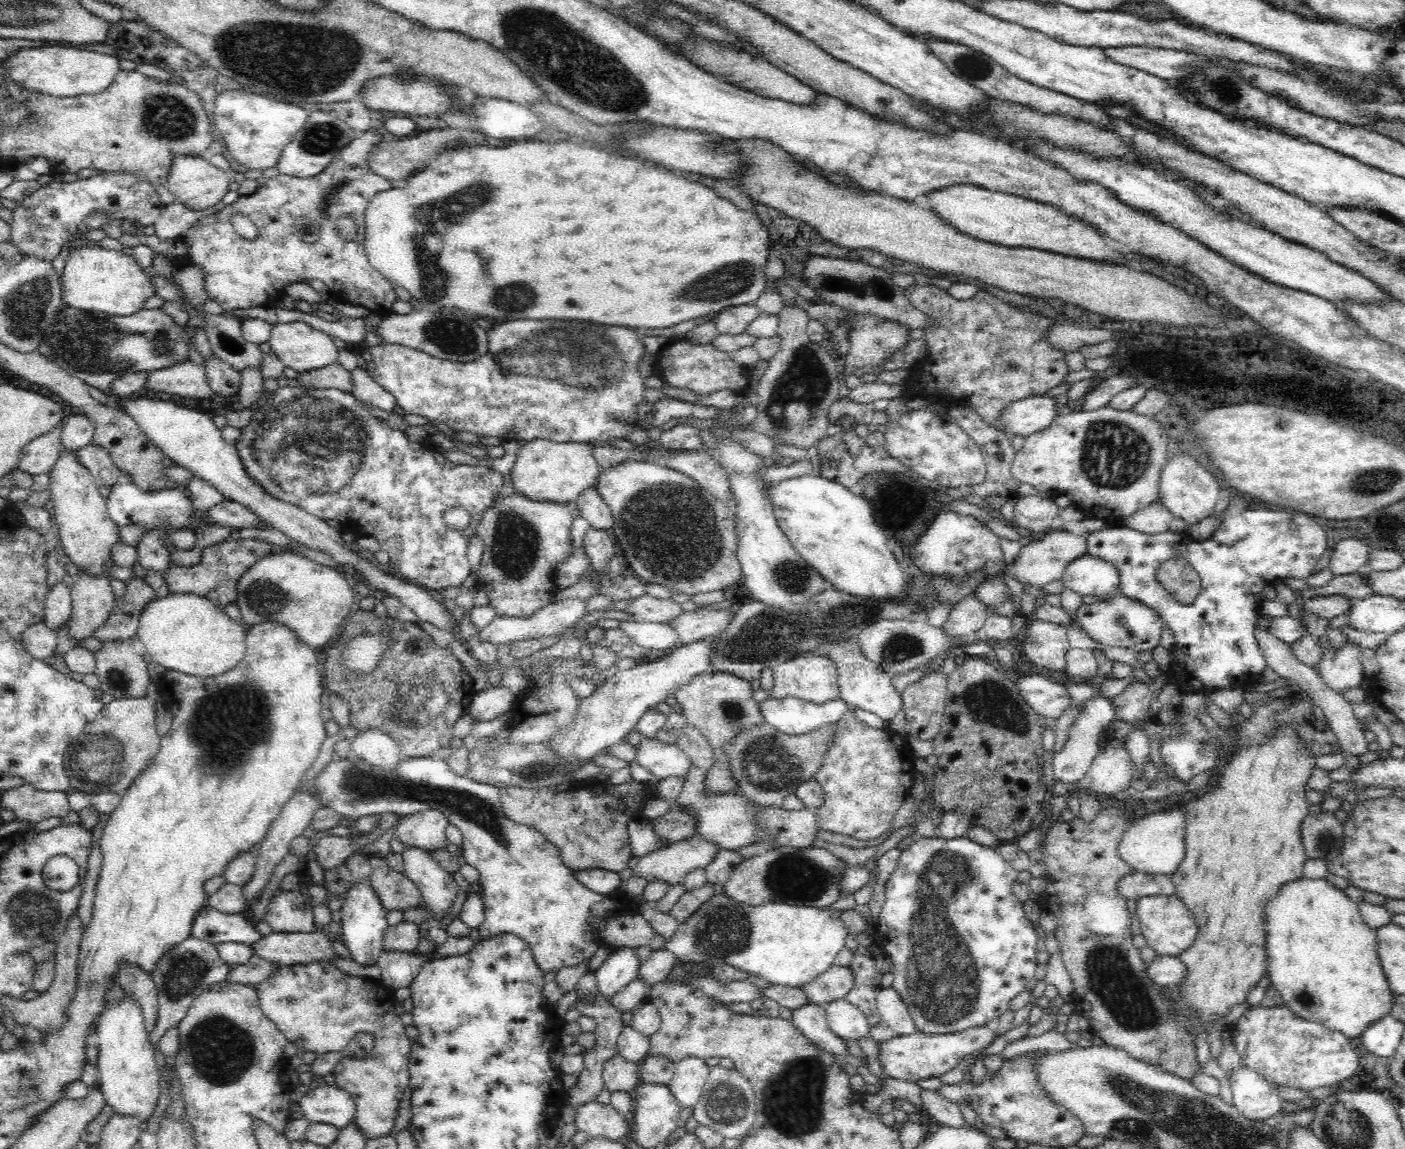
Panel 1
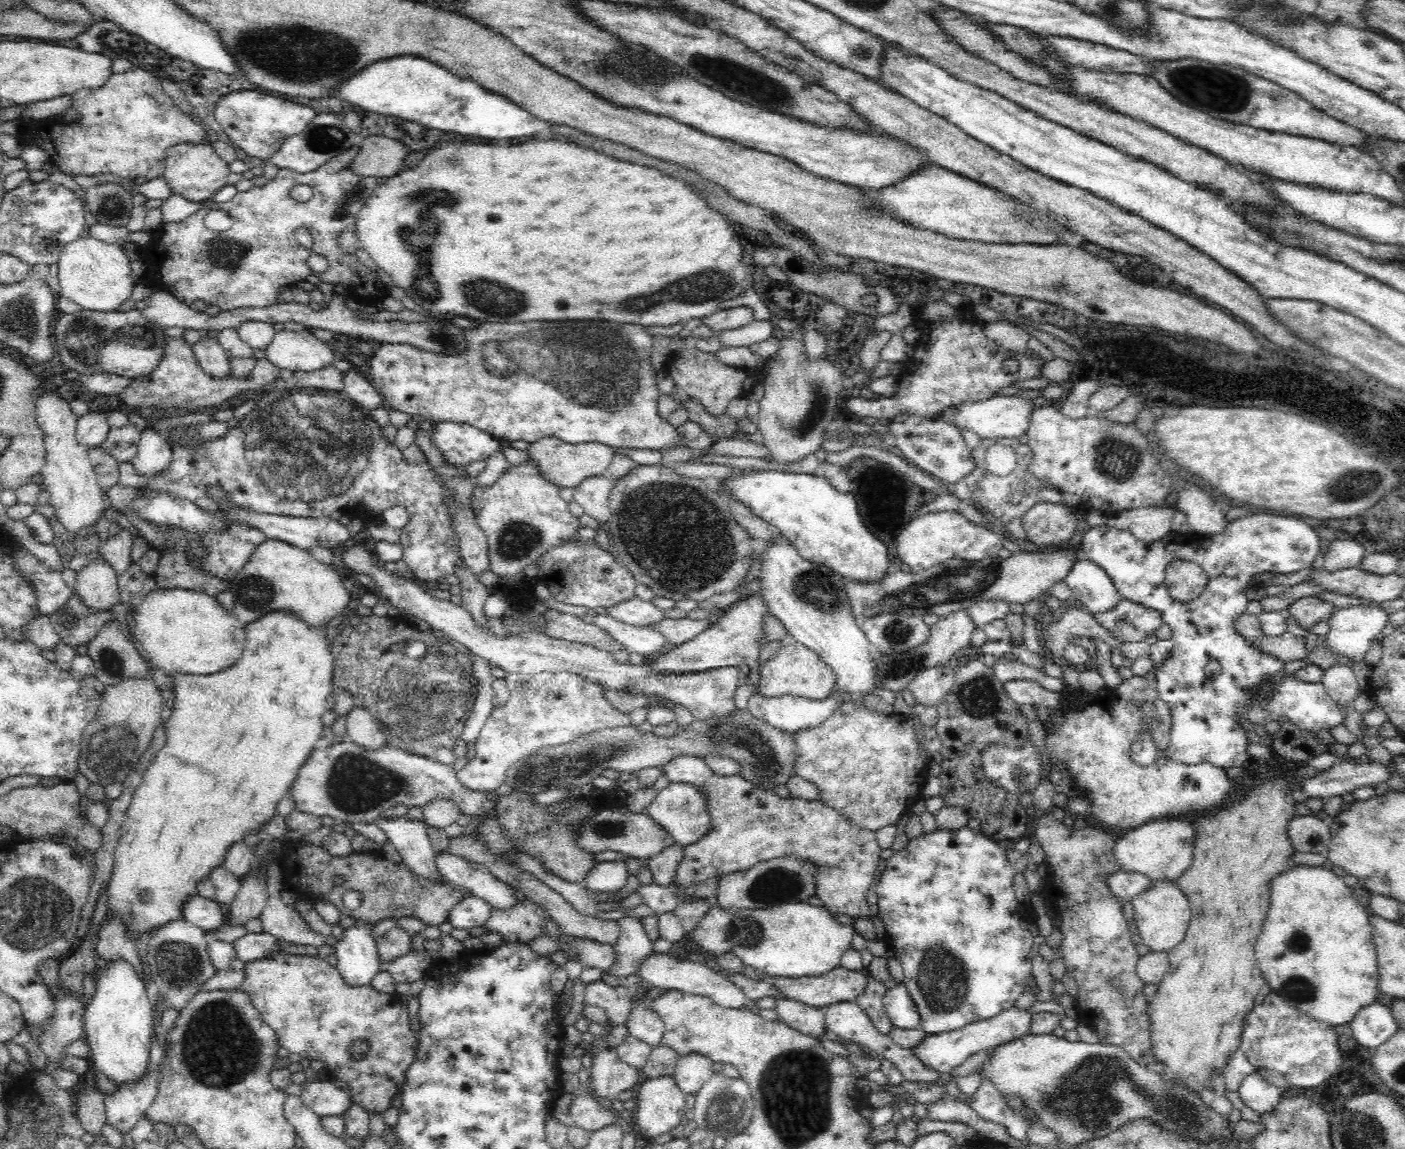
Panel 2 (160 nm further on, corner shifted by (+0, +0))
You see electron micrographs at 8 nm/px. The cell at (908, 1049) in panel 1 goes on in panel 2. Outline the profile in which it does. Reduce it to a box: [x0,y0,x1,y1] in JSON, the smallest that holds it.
[915,1006,1033,1073]

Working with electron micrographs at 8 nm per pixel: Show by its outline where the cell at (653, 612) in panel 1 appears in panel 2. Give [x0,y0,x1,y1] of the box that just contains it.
[606,597,664,627]

